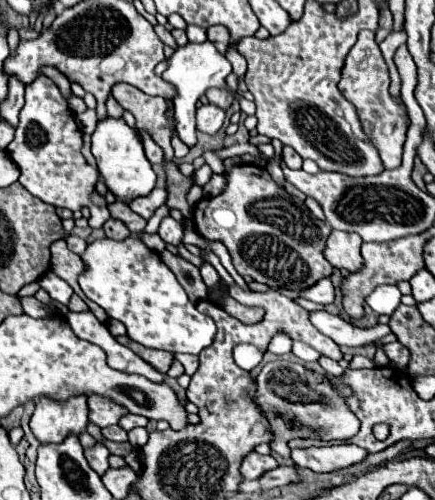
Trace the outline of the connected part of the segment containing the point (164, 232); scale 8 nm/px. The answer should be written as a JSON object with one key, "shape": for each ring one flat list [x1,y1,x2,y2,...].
{"shape":[[164,217,162,223,160,223,160,229,158,229,158,235,162,237,164,243,170,243,170,245,178,247,178,245,182,245,184,229,182,229,182,225,180,225,176,219]]}

